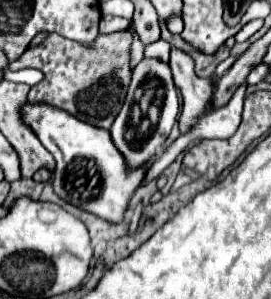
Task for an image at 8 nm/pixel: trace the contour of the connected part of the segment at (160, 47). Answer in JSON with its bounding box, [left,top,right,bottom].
[144,38,170,63]

